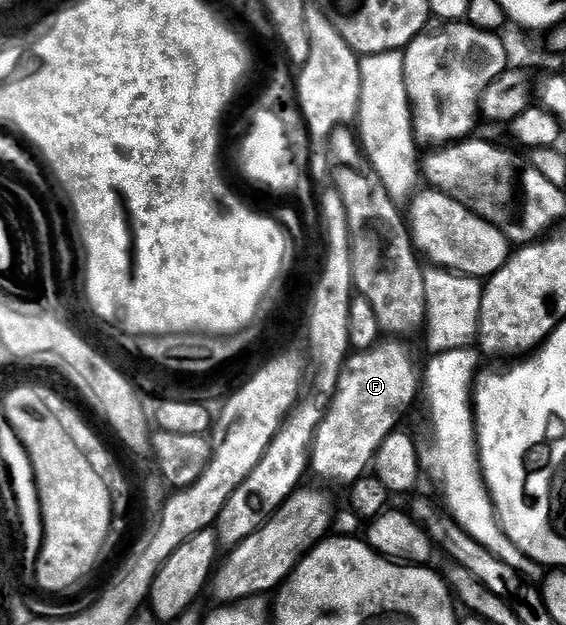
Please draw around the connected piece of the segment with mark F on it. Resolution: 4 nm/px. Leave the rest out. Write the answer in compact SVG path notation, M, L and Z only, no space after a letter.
M382 338L370 348L363 348L347 355L346 363L338 379L338 393L326 411L326 416L314 435L314 444L310 447L312 457L312 472L322 480L339 480L343 486L349 486L367 475L373 465L374 455L384 438L399 427L402 415L414 404L414 399L420 396L420 368L414 365L414 356L406 344L401 344L398 338Z

